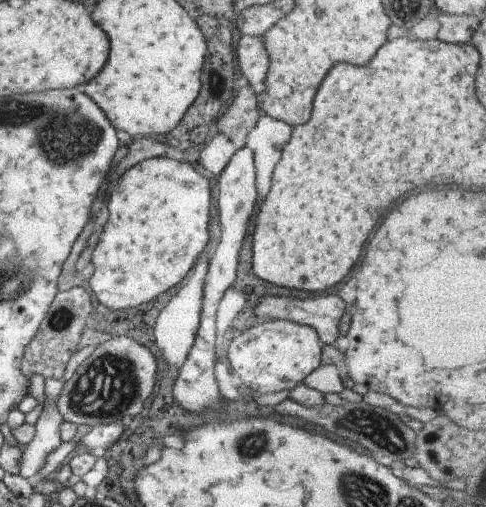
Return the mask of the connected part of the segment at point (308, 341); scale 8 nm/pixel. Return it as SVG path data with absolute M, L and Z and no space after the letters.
M270 319L253 324L242 332L230 333L226 342L228 370L240 378L240 382L254 394L290 390L320 365L320 348L317 332L284 319Z

